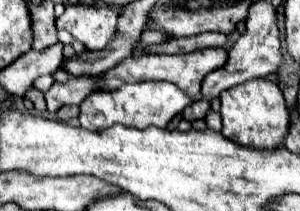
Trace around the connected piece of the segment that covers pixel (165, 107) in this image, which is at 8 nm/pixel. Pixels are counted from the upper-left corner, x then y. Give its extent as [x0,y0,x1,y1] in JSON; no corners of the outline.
[80,82,194,130]

